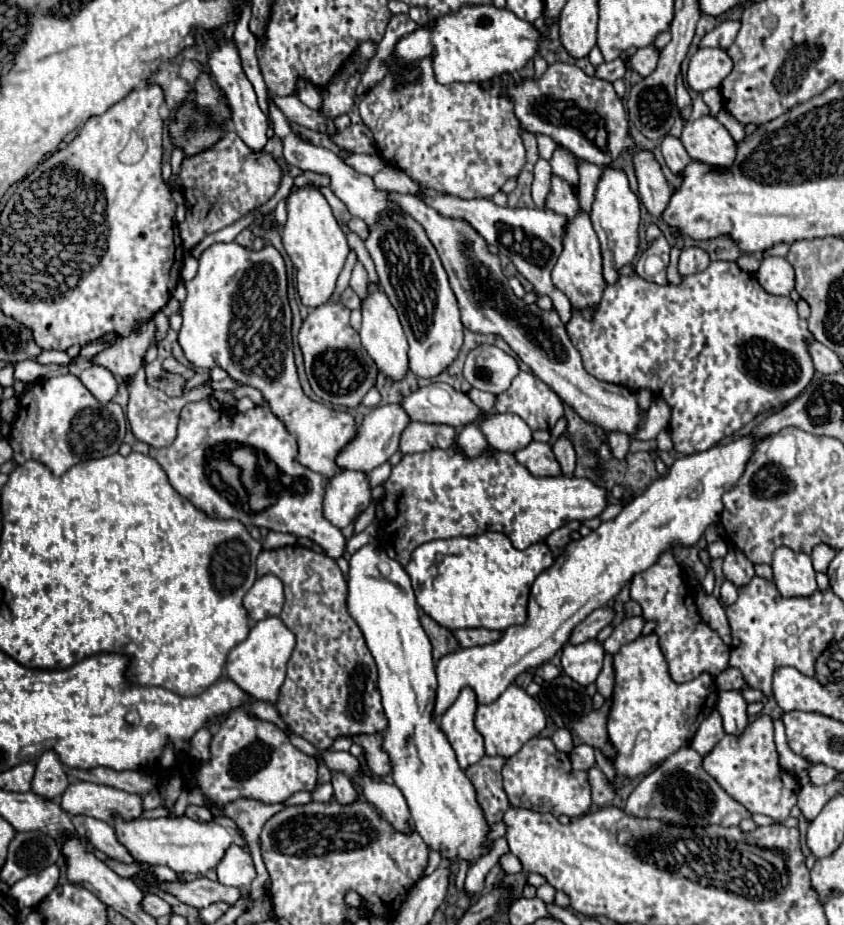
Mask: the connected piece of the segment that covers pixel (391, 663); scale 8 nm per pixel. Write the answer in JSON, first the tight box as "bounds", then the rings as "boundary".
{"bounds":[347,545,489,863],"boundary":[[[363,545],[361,549],[357,549],[351,559],[349,559],[349,575],[347,575],[347,609],[349,609],[349,615],[355,619],[355,623],[359,625],[359,629],[363,631],[363,637],[365,637],[365,643],[369,647],[369,651],[373,653],[375,657],[375,663],[377,663],[377,669],[379,669],[379,691],[381,691],[381,697],[383,697],[383,709],[385,709],[385,717],[387,717],[387,729],[381,733],[383,735],[383,751],[389,755],[389,763],[391,763],[391,775],[393,775],[393,781],[395,785],[399,787],[399,791],[403,793],[407,805],[409,805],[409,811],[411,811],[411,819],[415,823],[415,831],[421,835],[421,839],[427,843],[429,849],[437,849],[441,851],[443,857],[449,857],[453,861],[461,861],[461,859],[469,859],[471,863],[475,863],[483,853],[487,853],[487,847],[483,847],[485,843],[485,833],[489,831],[489,825],[483,817],[483,811],[477,803],[477,797],[475,797],[475,789],[471,785],[471,781],[467,779],[467,775],[463,773],[463,769],[459,767],[457,759],[455,759],[455,751],[451,749],[445,733],[441,731],[441,725],[439,725],[439,719],[433,715],[433,707],[435,707],[435,691],[437,691],[437,677],[435,677],[435,663],[433,663],[433,657],[431,657],[431,643],[429,643],[429,637],[425,635],[421,623],[419,623],[419,607],[417,607],[417,601],[415,601],[415,595],[413,595],[413,589],[411,589],[411,579],[407,575],[407,571],[395,561],[395,559],[389,559],[389,555],[385,555],[385,551],[377,545]]]}

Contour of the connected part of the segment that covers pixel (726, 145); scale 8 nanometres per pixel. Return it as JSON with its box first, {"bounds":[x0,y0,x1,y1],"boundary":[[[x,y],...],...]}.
{"bounds":[681,115,735,167],"boundary":[[[711,115],[685,123],[681,141],[695,161],[703,161],[713,167],[731,167],[735,161],[735,141]]]}

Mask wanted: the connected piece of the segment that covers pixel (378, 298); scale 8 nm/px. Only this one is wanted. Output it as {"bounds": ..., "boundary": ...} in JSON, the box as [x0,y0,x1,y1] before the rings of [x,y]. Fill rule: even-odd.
{"bounds":[361,283,409,379],"boundary":[[[377,283],[367,285],[367,297],[361,301],[361,315],[363,315],[363,325],[361,325],[361,343],[371,355],[371,359],[377,363],[379,371],[383,371],[391,379],[401,379],[407,369],[409,369],[409,359],[407,359],[407,337],[403,333],[401,321],[397,317],[395,307],[391,305],[389,297]]]}

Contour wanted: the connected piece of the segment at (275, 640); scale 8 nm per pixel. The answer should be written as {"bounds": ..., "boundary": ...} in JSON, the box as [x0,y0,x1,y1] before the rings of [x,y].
{"bounds":[227,617,295,703],"boundary":[[[267,617],[257,621],[249,637],[231,649],[227,657],[227,677],[233,679],[243,691],[247,691],[257,701],[275,703],[281,683],[285,681],[285,665],[295,647],[295,635],[285,627],[279,617]]]}

